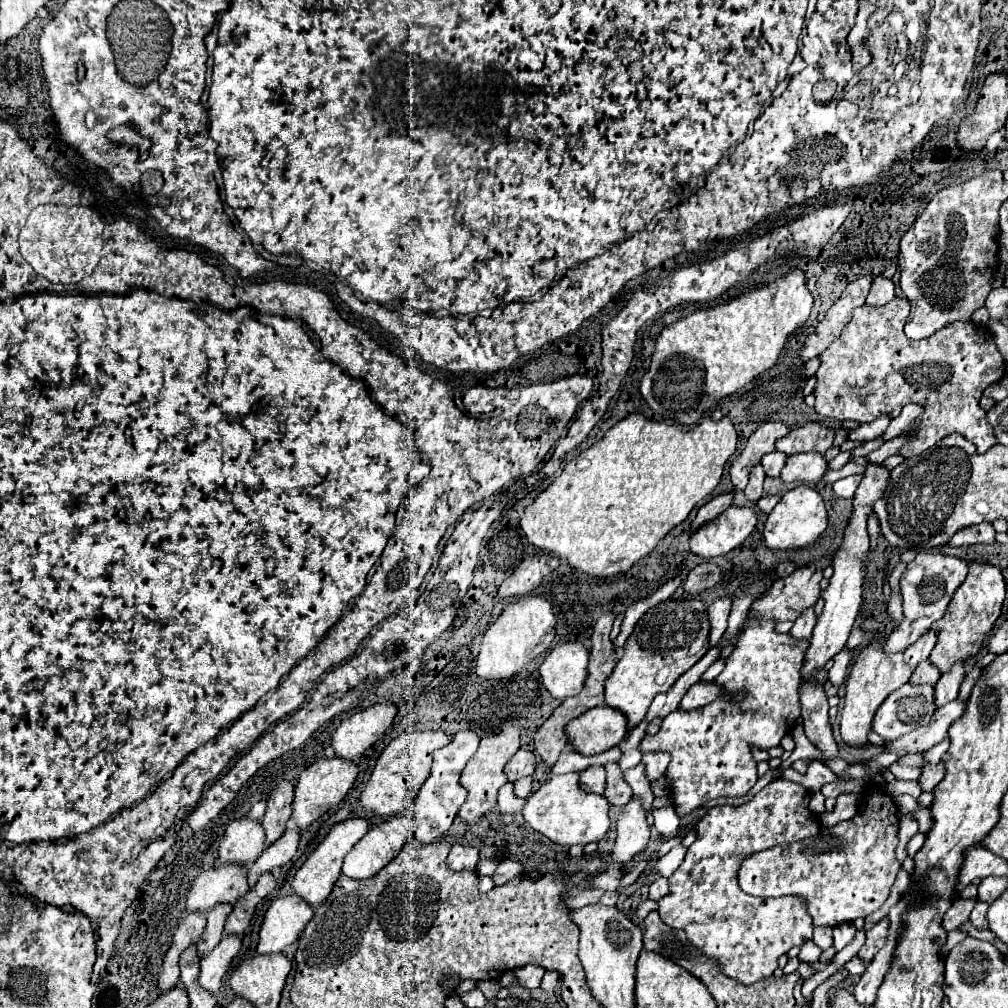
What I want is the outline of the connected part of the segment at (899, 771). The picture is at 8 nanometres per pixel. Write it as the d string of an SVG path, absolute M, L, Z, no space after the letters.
M893 763L889 770L899 780L918 780L921 775L921 768L900 766Z

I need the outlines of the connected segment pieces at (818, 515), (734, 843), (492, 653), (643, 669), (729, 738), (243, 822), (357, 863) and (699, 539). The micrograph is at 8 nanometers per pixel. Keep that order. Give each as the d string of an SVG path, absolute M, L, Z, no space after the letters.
M800 484L788 490L780 498L780 502L768 514L766 528L762 534L764 534L766 546L770 546L772 550L788 550L788 548L802 548L802 546L812 544L826 530L826 526L828 526L828 516L826 516L822 496L814 488Z
M778 778L764 786L750 802L740 806L716 806L710 808L708 814L696 824L696 842L688 848L684 862L670 878L670 894L658 902L658 914L664 924L684 930L688 940L700 948L704 954L716 958L724 968L724 974L742 982L754 984L762 978L772 976L778 968L778 956L786 954L794 946L802 946L812 938L812 918L806 912L806 904L796 896L782 896L782 898L756 898L740 890L738 886L738 868L742 858L752 852L772 848L778 844L792 844L804 838L816 836L820 832L816 816L808 808L810 792L794 784L790 780Z
M528 594L516 602L510 602L482 636L476 674L480 678L490 678L490 680L510 678L516 670L520 670L538 654L550 648L556 634L554 628L556 628L556 616L552 604L544 596Z
M672 598L668 602L660 602L638 620L638 624L634 626L634 632L624 644L622 656L616 668L612 670L612 676L608 676L608 680L604 682L604 704L610 708L616 708L618 712L626 716L628 732L644 720L654 696L660 692L666 692L688 668L692 668L708 652L710 648L708 636L710 636L710 620L706 614L706 606L696 598Z
M752 622L746 628L746 632L740 636L732 654L726 658L724 672L714 680L716 684L724 686L726 692L746 690L746 696L740 702L732 704L726 698L716 698L712 704L690 712L678 708L663 719L662 728L656 736L646 736L642 740L643 754L664 750L672 756L672 762L668 766L668 776L672 778L672 802L680 818L694 812L712 798L744 796L758 780L756 760L750 754L750 746L758 746L762 750L778 746L780 740L792 730L796 718L800 716L800 700L798 700L798 688L802 680L800 668L802 668L802 658L808 650L808 640L794 640L788 634L776 634L774 624L776 622Z
M248 816L232 820L218 848L220 862L232 864L252 864L264 850L264 828L260 822L250 820Z
M394 816L378 826L372 826L368 834L348 852L342 864L342 874L354 880L366 880L396 858L414 832L414 820L410 816Z
M730 506L708 526L690 534L690 552L700 558L724 556L740 546L756 528L756 512L746 506Z

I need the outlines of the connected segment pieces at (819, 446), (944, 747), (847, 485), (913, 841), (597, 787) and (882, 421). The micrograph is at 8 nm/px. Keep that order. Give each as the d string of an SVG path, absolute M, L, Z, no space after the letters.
M804 424L794 426L792 432L776 442L776 450L784 452L786 456L792 454L804 454L804 452L820 452L824 454L834 440L834 430L824 424Z
M948 736L939 744L925 752L924 758L926 758L925 765L934 765L940 762L941 757L948 750L950 746L950 739Z
M852 474L852 476L840 478L840 480L836 480L836 482L832 484L832 490L834 490L834 494L840 496L840 498L852 498L854 492L856 492L856 488L858 488L858 484L860 484L860 480L862 480L860 474Z
M918 832L916 836L910 838L910 842L908 842L908 846L906 846L906 852L908 852L910 858L914 858L914 856L918 854L918 850L924 846L924 840L926 840L926 836L924 836L922 832Z
M590 766L580 772L580 788L584 788L584 792L602 794L604 782L606 782L606 772L602 766Z
M882 416L882 418L874 420L874 422L860 424L858 428L848 430L848 439L863 442L870 440L870 438L878 438L878 436L882 436L882 432L886 430L888 422L890 422L890 418L888 418L888 416L886 416L886 418Z

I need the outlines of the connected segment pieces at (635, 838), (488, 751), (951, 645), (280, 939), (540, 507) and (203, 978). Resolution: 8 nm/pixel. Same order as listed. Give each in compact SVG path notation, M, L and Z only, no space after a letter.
M632 796L618 816L618 838L612 854L614 866L628 864L650 840L650 826L646 822L646 810L638 796Z
M506 724L498 734L484 736L484 738L480 740L480 746L478 746L476 754L468 760L468 764L466 764L464 770L462 770L462 778L460 778L460 784L468 790L468 798L466 798L466 802L462 804L462 808L460 808L460 812L458 812L458 818L462 818L462 822L474 824L474 822L478 822L492 806L496 806L498 788L508 782L506 774L502 772L502 770L504 770L504 764L506 764L506 762L510 760L510 756L512 756L514 752L518 752L518 748L520 748L520 738L518 738L518 734L520 734L518 726Z
M972 562L968 576L962 582L962 586L956 590L952 602L948 604L944 618L940 618L936 622L936 626L932 626L938 630L938 642L930 654L930 660L932 660L932 664L936 664L940 668L940 672L950 670L952 664L958 660L966 660L966 658L978 654L978 650L982 648L986 636L990 634L996 618L1002 612L1004 596L1006 596L1006 582L1000 574L1000 568L990 566L990 564Z
M296 894L276 898L270 902L260 928L258 954L276 954L298 940L304 926L312 920L312 906Z
M632 412L628 414L624 420L616 422L600 442L596 442L594 446L590 446L586 452L582 452L578 458L574 458L572 462L566 464L564 472L524 510L522 518L520 518L520 526L528 538L530 544L542 548L542 550L548 550L550 554L558 556L558 558L566 558L574 568L580 568L582 572L590 574L590 576L600 576L600 578L610 578L610 576L616 576L620 572L626 572L636 560L644 558L676 524L680 524L682 520L686 520L686 516L690 514L690 510L702 500L706 498L708 494L712 494L712 490L718 486L720 478L722 478L722 472L724 472L724 466L728 462L728 458L734 454L736 450L736 430L732 426L732 422L728 418L722 418L722 420L712 420L712 418L704 418L700 420L698 424L690 426L690 428L678 428L678 426L670 426L670 424L664 424L664 422L656 422L656 420L648 420L646 416L638 414L638 412Z
M224 934L220 944L202 958L202 970L200 970L200 984L210 990L210 992L218 992L224 974L230 968L230 962L234 960L234 956L240 952L242 940L240 936L232 936L232 934Z

